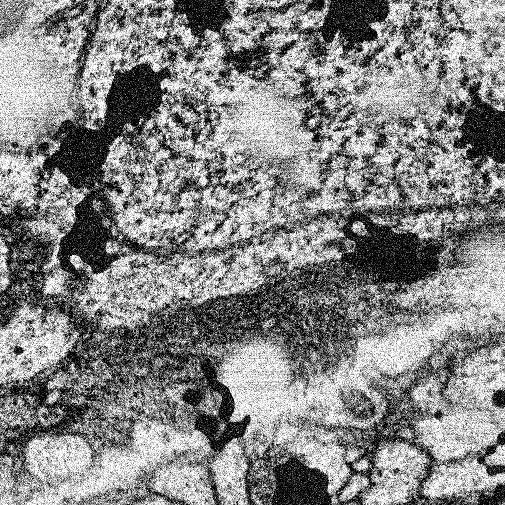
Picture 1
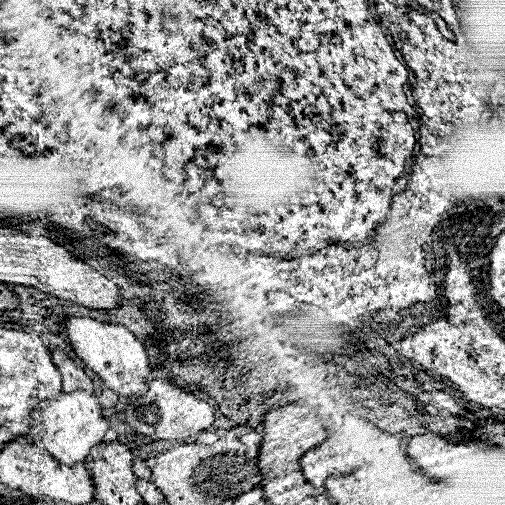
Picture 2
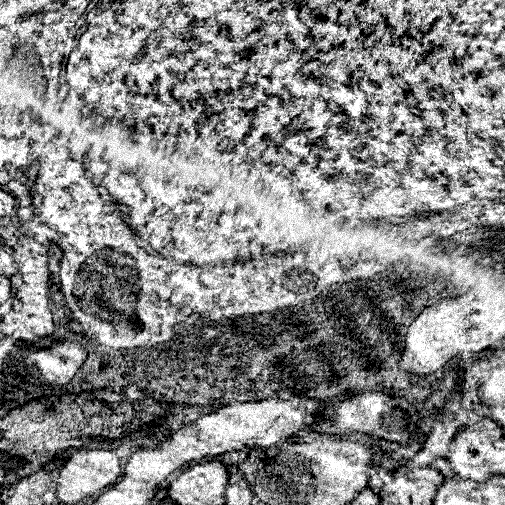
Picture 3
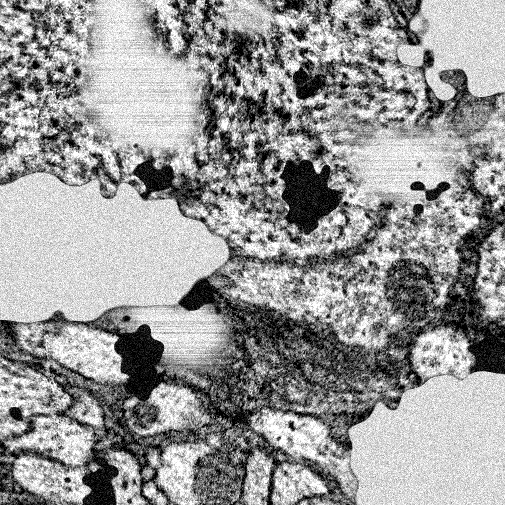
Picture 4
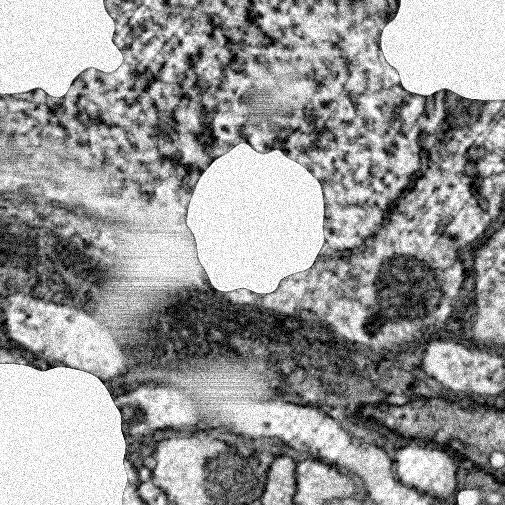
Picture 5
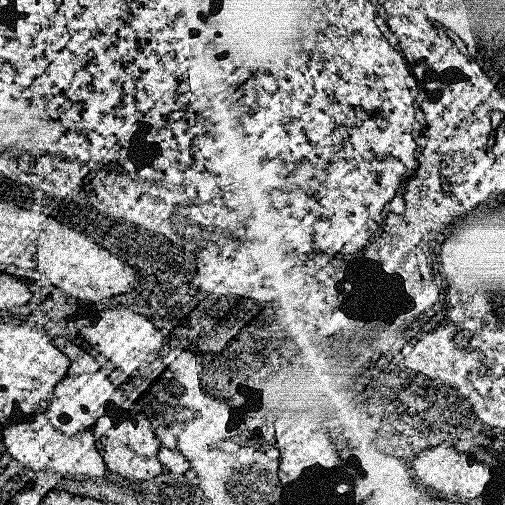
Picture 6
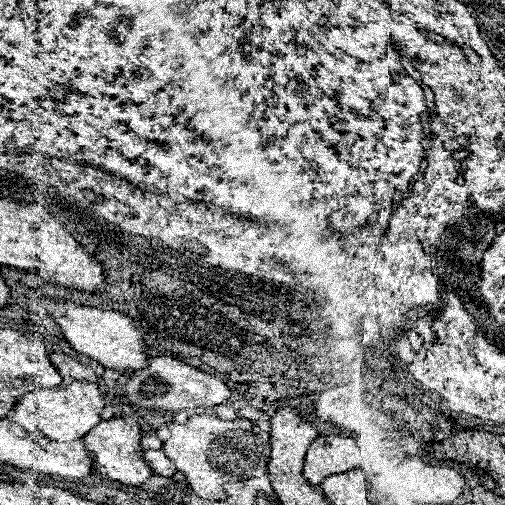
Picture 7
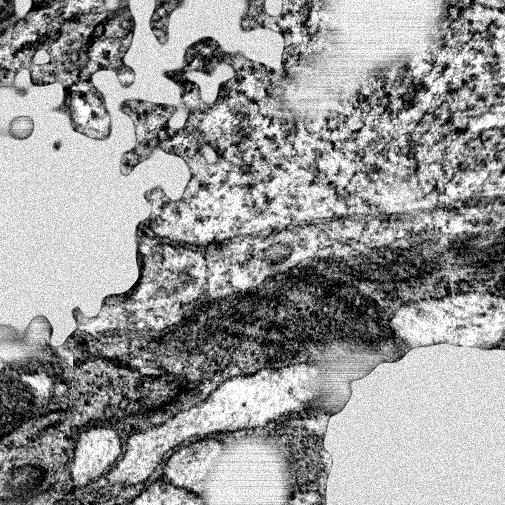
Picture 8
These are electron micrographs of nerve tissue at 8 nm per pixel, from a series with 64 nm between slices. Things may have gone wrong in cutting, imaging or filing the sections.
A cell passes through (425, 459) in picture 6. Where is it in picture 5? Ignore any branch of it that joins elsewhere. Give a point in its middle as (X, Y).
(431, 471)

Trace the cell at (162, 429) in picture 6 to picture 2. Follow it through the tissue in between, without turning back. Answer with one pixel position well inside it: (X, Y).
(140, 470)

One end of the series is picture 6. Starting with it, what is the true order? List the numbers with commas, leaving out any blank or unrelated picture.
6, 2, 7, 1, 4, 5, 3, 8

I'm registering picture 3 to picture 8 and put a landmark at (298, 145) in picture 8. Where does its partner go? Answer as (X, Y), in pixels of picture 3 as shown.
(284, 155)

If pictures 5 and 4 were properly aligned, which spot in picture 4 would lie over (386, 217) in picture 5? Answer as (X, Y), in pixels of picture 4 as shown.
(383, 217)

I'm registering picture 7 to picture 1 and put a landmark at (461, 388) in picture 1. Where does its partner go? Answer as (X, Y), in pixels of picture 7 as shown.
(39, 373)

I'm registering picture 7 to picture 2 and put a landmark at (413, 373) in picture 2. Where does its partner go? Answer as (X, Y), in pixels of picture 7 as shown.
(407, 383)

